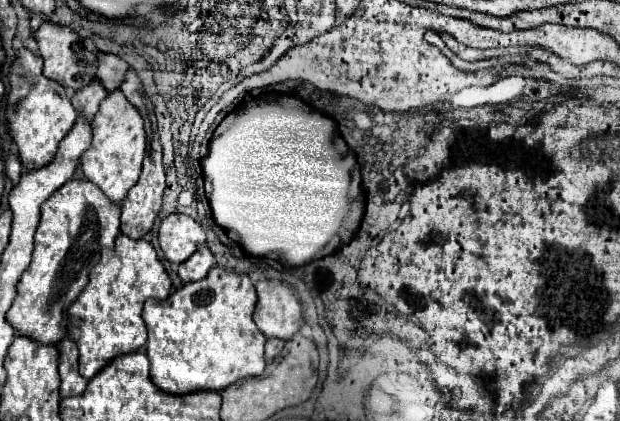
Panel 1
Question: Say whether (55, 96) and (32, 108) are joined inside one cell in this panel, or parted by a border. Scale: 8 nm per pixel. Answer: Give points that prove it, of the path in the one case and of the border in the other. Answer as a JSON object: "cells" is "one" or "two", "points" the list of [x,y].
{"cells":"one","points":[[43,100]]}

